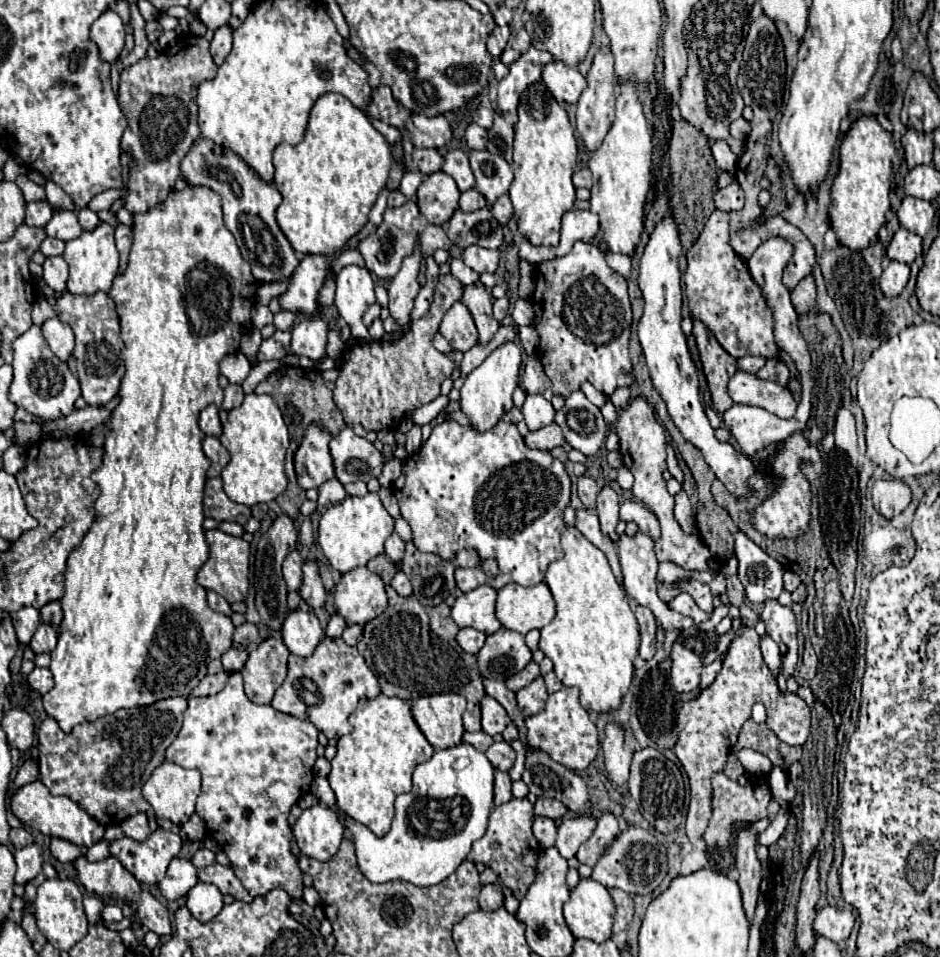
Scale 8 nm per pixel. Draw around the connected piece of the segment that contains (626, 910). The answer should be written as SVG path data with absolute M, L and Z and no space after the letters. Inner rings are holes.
M609 889L613 903L615 903L615 921L613 921L613 933L619 933L623 929L627 929L631 917L633 917L633 899L629 893L621 891L621 889Z

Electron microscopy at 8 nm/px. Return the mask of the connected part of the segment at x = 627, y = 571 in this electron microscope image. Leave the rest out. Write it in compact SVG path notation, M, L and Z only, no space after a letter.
M637 531L637 535L629 537L627 533L621 533L619 537L619 559L621 559L621 567L623 567L623 579L625 579L625 593L637 603L637 605L645 605L649 607L655 617L657 617L657 625L663 629L686 629L695 625L693 619L687 616L679 615L675 611L671 611L665 601L659 599L657 595L657 559L653 553L653 539L641 531Z

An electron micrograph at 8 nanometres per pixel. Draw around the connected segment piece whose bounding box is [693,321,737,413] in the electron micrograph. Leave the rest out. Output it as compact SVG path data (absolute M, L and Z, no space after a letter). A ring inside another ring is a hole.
M695 321L693 335L697 341L703 373L707 377L707 385L709 385L709 391L713 397L713 409L723 413L733 405L733 401L727 393L727 383L737 371L737 359L731 357L719 345L719 341L713 337L713 333L701 321Z

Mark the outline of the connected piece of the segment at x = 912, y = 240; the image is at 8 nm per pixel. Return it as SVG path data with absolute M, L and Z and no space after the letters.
M899 229L887 247L887 257L911 265L917 255L921 255L921 237L907 229Z

